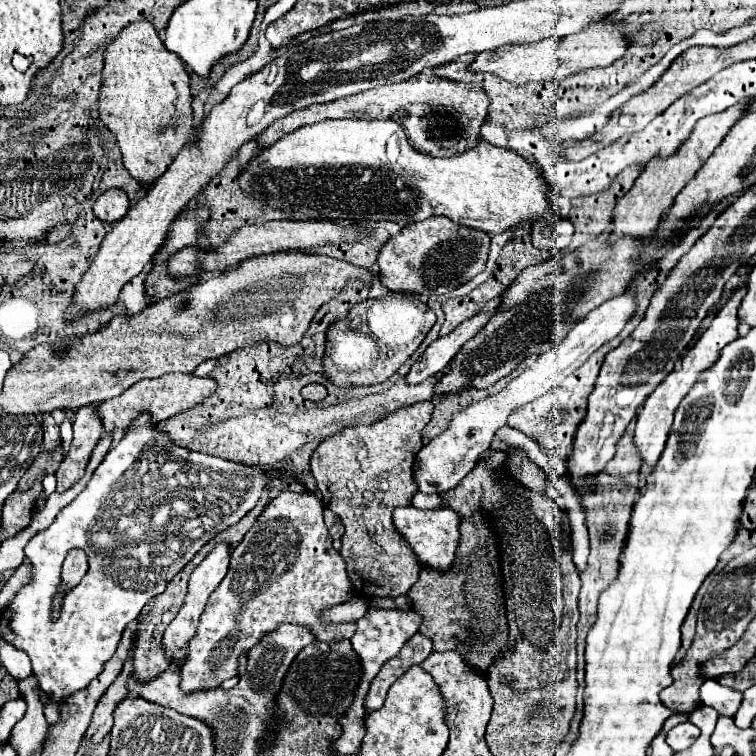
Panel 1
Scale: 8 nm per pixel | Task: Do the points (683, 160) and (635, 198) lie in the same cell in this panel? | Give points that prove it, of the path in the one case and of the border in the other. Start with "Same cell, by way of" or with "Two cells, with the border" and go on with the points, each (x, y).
Same cell, by way of (660, 182)

